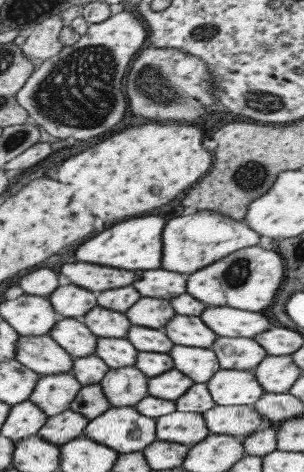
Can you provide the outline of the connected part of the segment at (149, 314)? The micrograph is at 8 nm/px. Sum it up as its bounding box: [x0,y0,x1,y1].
[124,297,174,329]

